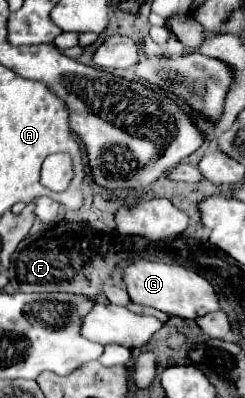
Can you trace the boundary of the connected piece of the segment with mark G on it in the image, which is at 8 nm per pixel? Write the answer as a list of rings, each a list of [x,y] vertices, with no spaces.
[[[139,259],[123,269],[125,289],[133,303],[155,307],[171,317],[197,319],[213,311],[221,311],[217,289],[199,273],[189,271],[177,263],[159,263],[149,259]]]

